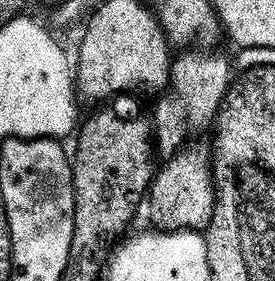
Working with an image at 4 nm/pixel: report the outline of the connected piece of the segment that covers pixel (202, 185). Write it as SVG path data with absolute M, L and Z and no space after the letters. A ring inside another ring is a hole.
M183 146L161 164L148 192L150 219L159 231L205 232L212 221L215 203L215 181L212 159L200 148ZM163 165L163 167L162 167Z

